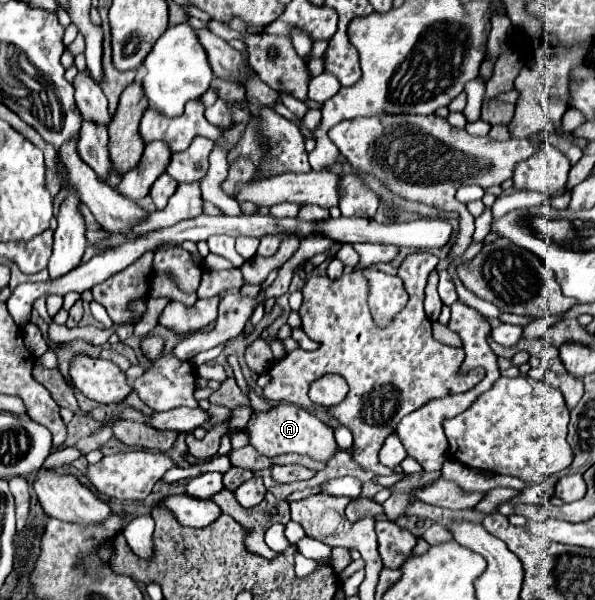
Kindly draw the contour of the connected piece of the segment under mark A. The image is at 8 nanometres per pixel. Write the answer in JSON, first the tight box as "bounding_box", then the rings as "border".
{"bounding_box":[248,404,338,458],"border":[[[278,404],[266,412],[251,415],[248,425],[249,443],[266,456],[272,454],[304,454],[310,458],[332,458],[338,450],[334,440],[334,430],[310,414],[304,408],[296,408],[294,404]]]}

